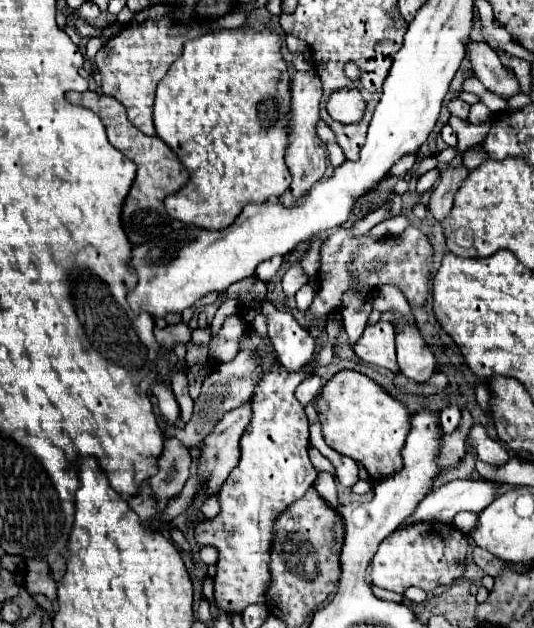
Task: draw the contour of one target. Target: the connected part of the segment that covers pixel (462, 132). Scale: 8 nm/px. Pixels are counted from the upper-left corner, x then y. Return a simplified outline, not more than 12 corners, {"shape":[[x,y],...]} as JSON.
{"shape":[[452,116],[450,126],[458,136],[460,154],[452,166],[462,162],[466,148],[484,142],[492,120],[474,126]]}

